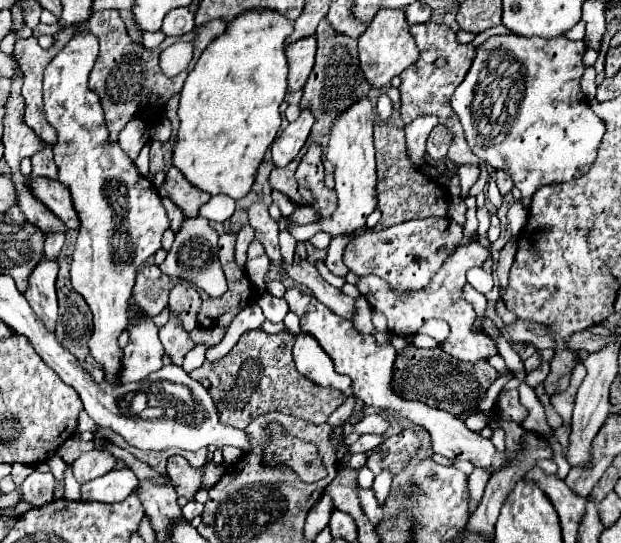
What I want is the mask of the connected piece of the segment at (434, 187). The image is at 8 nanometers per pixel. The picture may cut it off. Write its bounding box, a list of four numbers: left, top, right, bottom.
[374,123,446,229]

